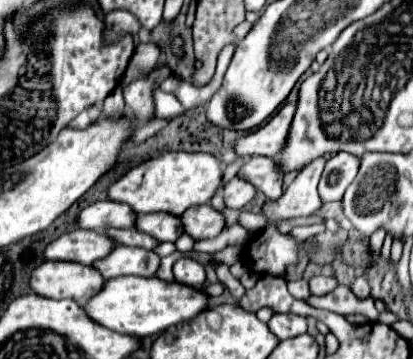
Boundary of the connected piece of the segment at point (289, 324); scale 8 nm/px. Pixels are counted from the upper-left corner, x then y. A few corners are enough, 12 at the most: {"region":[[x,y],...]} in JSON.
{"region":[[275,314],[267,326],[277,340],[307,332],[307,320],[295,314]]}

